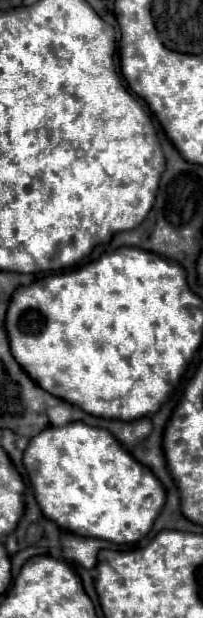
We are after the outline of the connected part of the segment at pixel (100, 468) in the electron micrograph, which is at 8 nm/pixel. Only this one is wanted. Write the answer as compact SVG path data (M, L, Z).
M70 422L66 426L48 426L34 436L24 450L24 466L34 486L34 496L46 518L56 522L62 530L78 536L102 538L116 544L130 544L146 536L164 506L166 492L156 476L138 464L122 444L104 428L94 428L84 422Z

